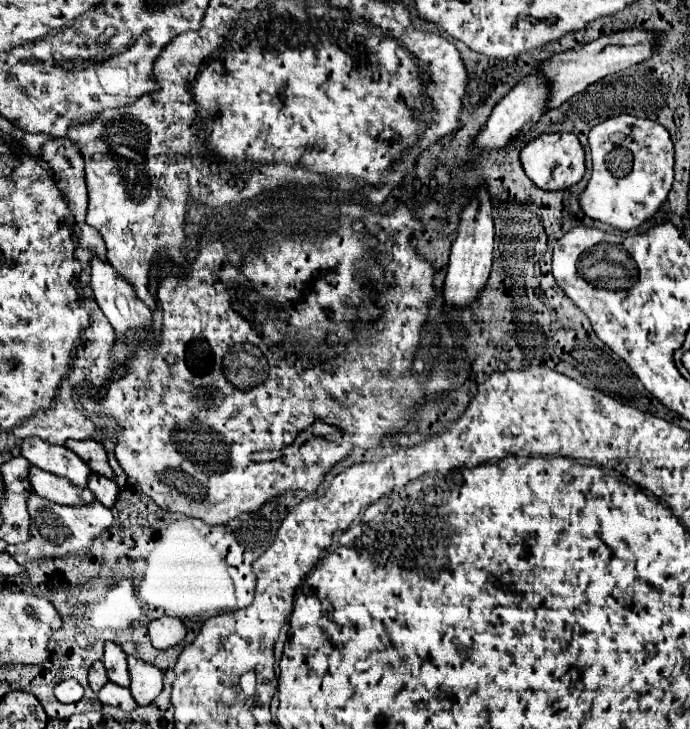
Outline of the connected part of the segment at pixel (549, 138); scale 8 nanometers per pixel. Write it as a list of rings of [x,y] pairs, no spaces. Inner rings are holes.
[[[542,134],[520,152],[520,162],[528,178],[542,190],[568,190],[584,176],[584,150],[574,134]]]

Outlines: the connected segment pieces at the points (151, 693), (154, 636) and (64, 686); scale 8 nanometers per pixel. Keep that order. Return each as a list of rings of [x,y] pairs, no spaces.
[[[128,656],[128,670],[130,670],[130,692],[140,706],[148,706],[160,692],[162,692],[162,670],[142,662],[134,656]]]
[[[162,616],[154,622],[150,622],[148,626],[148,634],[152,640],[152,646],[158,650],[166,650],[176,646],[178,642],[184,640],[186,636],[186,628],[178,618],[170,618],[170,616]]]
[[[68,678],[68,680],[62,680],[62,682],[54,688],[54,696],[56,696],[60,702],[70,704],[70,702],[78,702],[78,700],[84,696],[84,690],[82,690],[82,686],[78,684],[78,680]]]

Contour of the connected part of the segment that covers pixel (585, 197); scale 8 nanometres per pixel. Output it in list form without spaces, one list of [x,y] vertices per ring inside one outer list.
[[[620,114],[590,130],[590,150],[594,172],[580,196],[584,214],[624,232],[652,218],[672,188],[674,146],[668,130],[654,120]]]

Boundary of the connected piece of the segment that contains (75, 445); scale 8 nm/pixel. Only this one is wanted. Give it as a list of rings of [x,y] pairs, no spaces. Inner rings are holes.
[[[68,440],[64,446],[74,450],[90,466],[90,470],[94,474],[114,478],[114,472],[108,464],[108,454],[106,454],[102,442],[96,442],[96,440]]]

